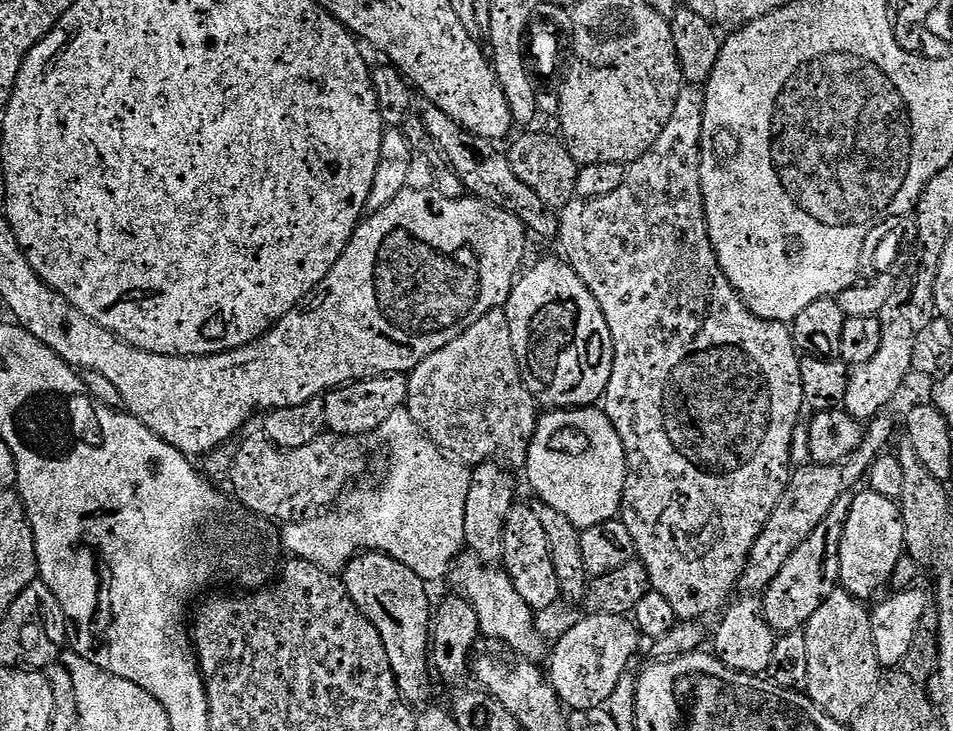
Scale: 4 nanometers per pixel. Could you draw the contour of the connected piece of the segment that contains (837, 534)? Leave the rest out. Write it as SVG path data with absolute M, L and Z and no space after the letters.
M851 495L838 498L838 502L834 502L834 507L830 509L830 514L826 514L826 518L814 526L814 534L810 534L810 538L806 538L806 542L802 542L802 546L798 546L790 558L786 558L786 566L778 570L778 578L774 578L774 582L770 582L770 586L764 589L764 620L773 632L783 634L801 631L815 611L838 588L839 547L842 545L843 528L851 504Z

